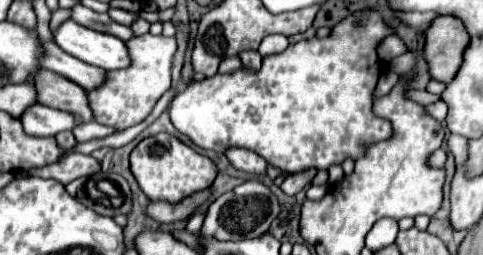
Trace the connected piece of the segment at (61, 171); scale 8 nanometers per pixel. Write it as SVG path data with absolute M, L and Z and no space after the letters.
M70 153L64 159L60 159L58 163L46 165L42 169L32 169L32 175L40 175L40 177L52 177L60 183L70 183L78 177L86 177L86 175L94 175L100 171L100 163L90 157L90 155L82 155L82 153Z

